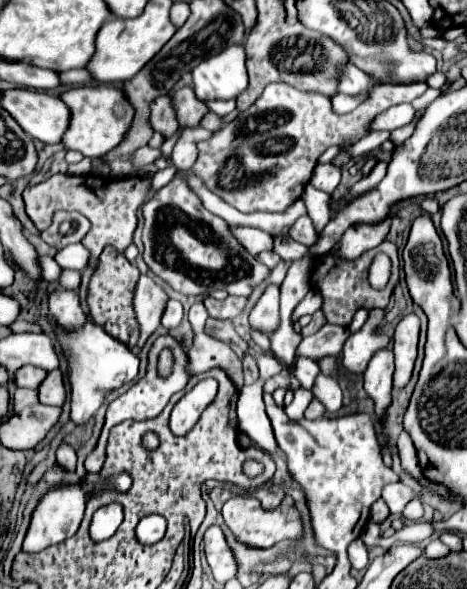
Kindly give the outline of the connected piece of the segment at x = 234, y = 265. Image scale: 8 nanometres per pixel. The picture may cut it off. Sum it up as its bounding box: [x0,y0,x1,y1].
[142,177,270,297]

